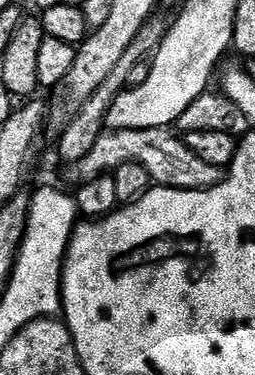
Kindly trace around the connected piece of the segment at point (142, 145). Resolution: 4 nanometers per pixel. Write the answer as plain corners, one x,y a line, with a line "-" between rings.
169,128
102,131
93,149
82,160
77,161
75,171
82,176
80,179
86,182
97,176
112,173
124,164
143,166
154,185
167,188
212,190
223,179
222,169
211,166
211,162
203,162
203,158
199,158
199,154
191,151
184,139
180,135
174,134

